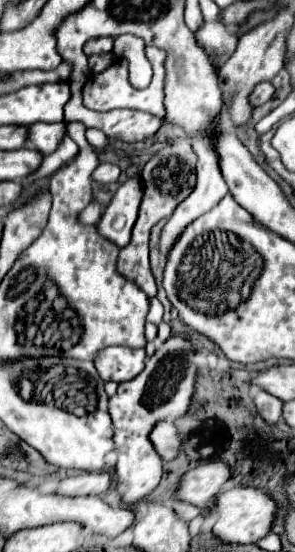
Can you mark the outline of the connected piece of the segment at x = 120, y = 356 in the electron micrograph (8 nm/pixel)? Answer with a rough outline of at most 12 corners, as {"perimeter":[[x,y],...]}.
{"perimeter":[[112,345],[94,365],[104,381],[122,383],[144,369],[146,349]]}

